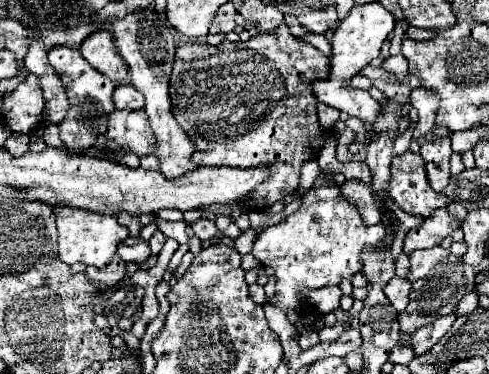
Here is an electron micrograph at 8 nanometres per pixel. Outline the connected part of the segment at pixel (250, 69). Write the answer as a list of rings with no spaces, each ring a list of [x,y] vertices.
[[[281,23],[271,33],[261,33],[251,37],[247,43],[225,41],[221,45],[179,41],[175,51],[173,73],[169,81],[171,95],[171,113],[177,123],[185,129],[187,137],[195,145],[191,161],[211,167],[255,167],[269,165],[273,171],[271,181],[259,185],[251,191],[251,197],[243,201],[245,209],[267,209],[273,203],[281,201],[285,195],[297,191],[301,167],[319,157],[319,151],[329,139],[337,139],[335,129],[327,129],[319,123],[317,117],[317,99],[313,95],[313,81],[327,79],[329,75],[329,57],[317,51],[311,43],[301,37],[291,35],[289,27]]]

